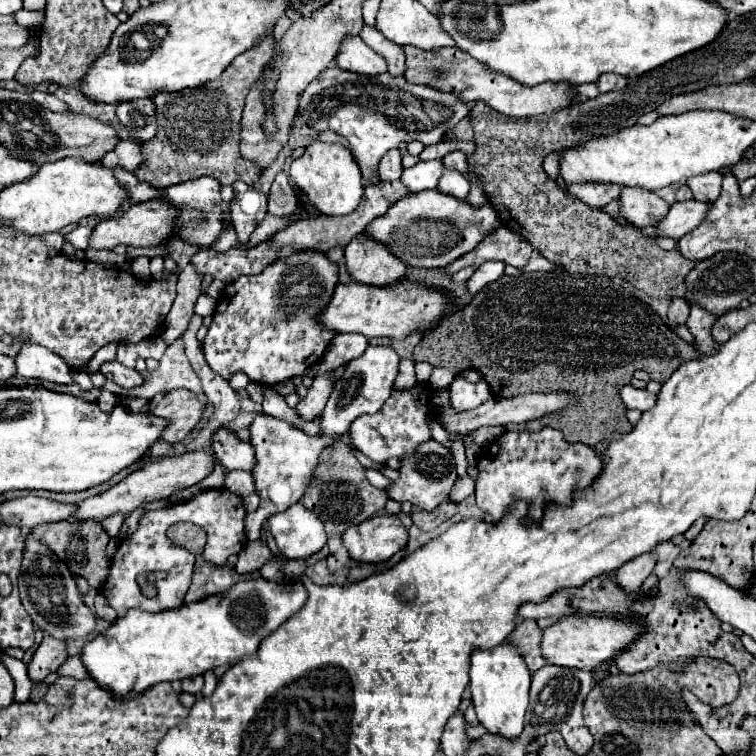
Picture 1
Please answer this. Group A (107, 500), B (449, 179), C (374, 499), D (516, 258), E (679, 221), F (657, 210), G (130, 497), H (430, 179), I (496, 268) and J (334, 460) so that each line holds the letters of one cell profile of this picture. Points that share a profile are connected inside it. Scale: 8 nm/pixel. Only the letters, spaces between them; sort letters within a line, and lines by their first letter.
A G
B
C J
D
E
F
H
I

